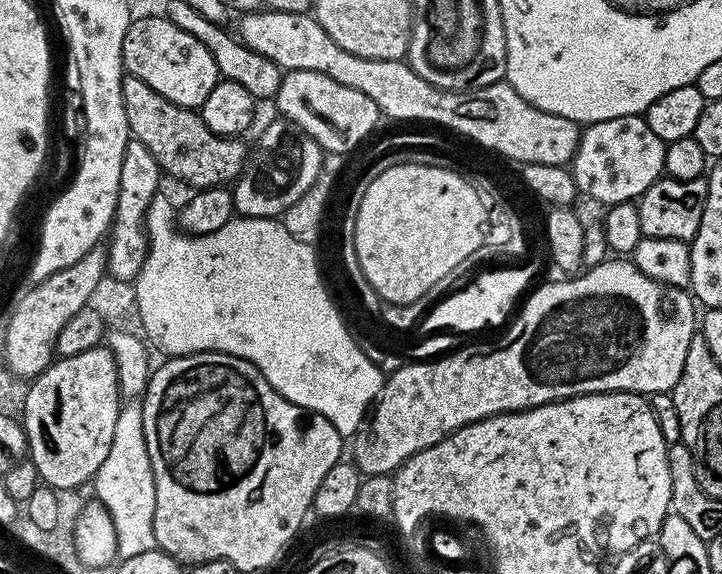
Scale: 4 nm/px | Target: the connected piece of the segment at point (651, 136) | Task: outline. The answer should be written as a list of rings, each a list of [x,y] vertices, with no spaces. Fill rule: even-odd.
[[[643,115],[610,118],[606,122],[587,125],[583,129],[580,145],[570,161],[570,171],[576,183],[577,193],[583,194],[589,200],[597,200],[605,206],[626,204],[639,201],[640,195],[655,181],[665,175],[664,150],[666,142],[650,130]]]

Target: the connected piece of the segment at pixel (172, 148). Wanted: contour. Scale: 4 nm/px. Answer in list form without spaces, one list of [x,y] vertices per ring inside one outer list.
[[[125,75],[122,82],[122,102],[126,106],[128,131],[176,180],[193,184],[193,189],[219,188],[231,185],[240,179],[249,159],[249,149],[244,149],[244,140],[219,136],[202,122],[199,111],[183,108],[150,90],[146,82],[137,76]]]

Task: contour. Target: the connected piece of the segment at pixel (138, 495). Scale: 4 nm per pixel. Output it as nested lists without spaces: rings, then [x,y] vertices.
[[[128,402],[121,407],[118,423],[114,426],[114,442],[110,442],[110,454],[106,454],[106,462],[98,466],[95,484],[95,499],[109,512],[114,530],[117,531],[117,557],[134,558],[134,554],[153,551],[156,548],[154,474],[150,466],[150,454],[146,450],[139,403]]]

